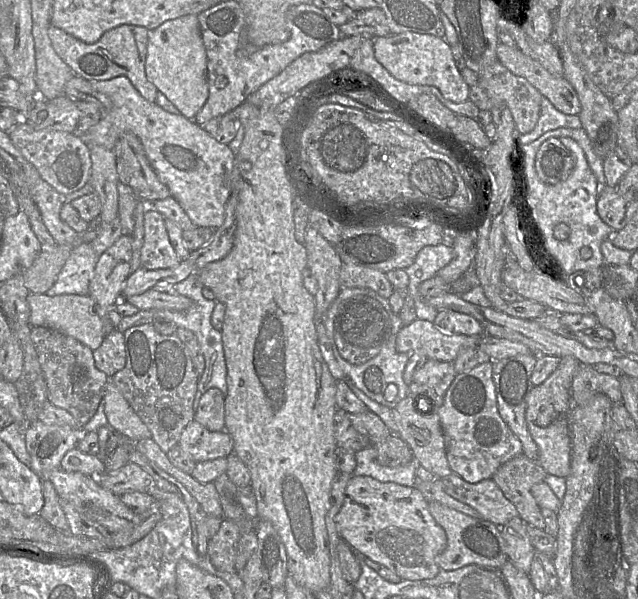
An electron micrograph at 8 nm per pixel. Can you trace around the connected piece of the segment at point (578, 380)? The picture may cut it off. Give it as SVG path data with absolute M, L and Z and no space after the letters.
M579 364L571 384L573 405L584 405L592 396L603 393L612 403L622 403L618 378L595 371L591 365Z

